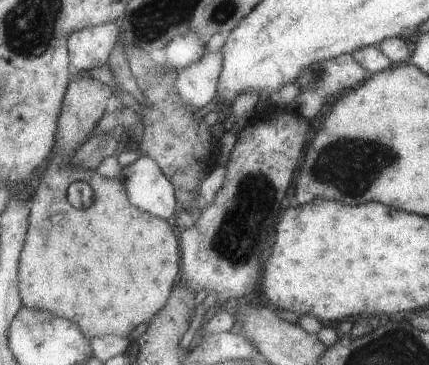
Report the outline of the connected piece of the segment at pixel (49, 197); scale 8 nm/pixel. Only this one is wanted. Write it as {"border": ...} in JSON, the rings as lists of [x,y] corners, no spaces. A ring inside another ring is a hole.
{"border":[[[71,75],[68,78],[68,85],[62,100],[62,105],[60,108],[60,113],[56,122],[56,133],[54,136],[55,153],[49,157],[48,165],[45,167],[45,171],[41,178],[35,182],[35,187],[31,192],[31,200],[29,201],[29,211],[28,211],[28,227],[26,228],[25,243],[23,243],[23,249],[19,255],[18,269],[17,269],[17,289],[22,306],[31,309],[41,309],[46,312],[53,313],[53,316],[59,315],[61,318],[69,319],[73,321],[82,334],[87,338],[91,339],[96,336],[103,335],[113,335],[118,337],[127,338],[130,333],[135,330],[139,324],[148,323],[153,315],[164,307],[167,302],[169,295],[173,287],[175,287],[175,282],[177,281],[180,274],[180,246],[177,243],[177,237],[173,233],[173,229],[169,227],[169,223],[165,219],[149,215],[133,207],[127,198],[125,187],[123,187],[123,181],[118,181],[116,178],[105,178],[94,173],[93,170],[81,170],[70,163],[70,157],[73,153],[84,143],[84,141],[91,135],[91,131],[96,127],[96,124],[100,121],[105,110],[110,110],[115,106],[118,100],[122,98],[125,99],[125,95],[121,90],[118,93],[112,93],[110,88],[99,81],[92,78],[77,79]],[[81,181],[86,183],[91,190],[93,190],[93,205],[89,205],[87,209],[73,209],[69,203],[67,203],[66,190],[72,182]]]}

